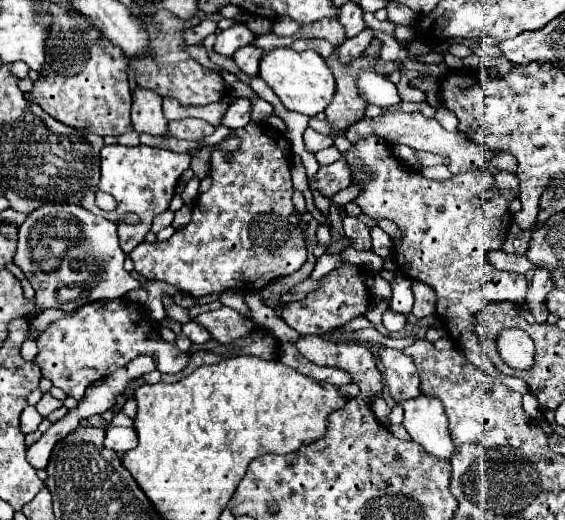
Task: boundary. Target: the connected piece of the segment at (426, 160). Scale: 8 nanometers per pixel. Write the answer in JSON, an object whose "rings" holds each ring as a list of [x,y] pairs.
{"rings":[[[416,151],[416,157],[420,159],[422,167],[432,167],[432,165],[446,165],[448,159],[446,157],[440,157],[440,155],[434,155],[434,153],[420,153]]]}

